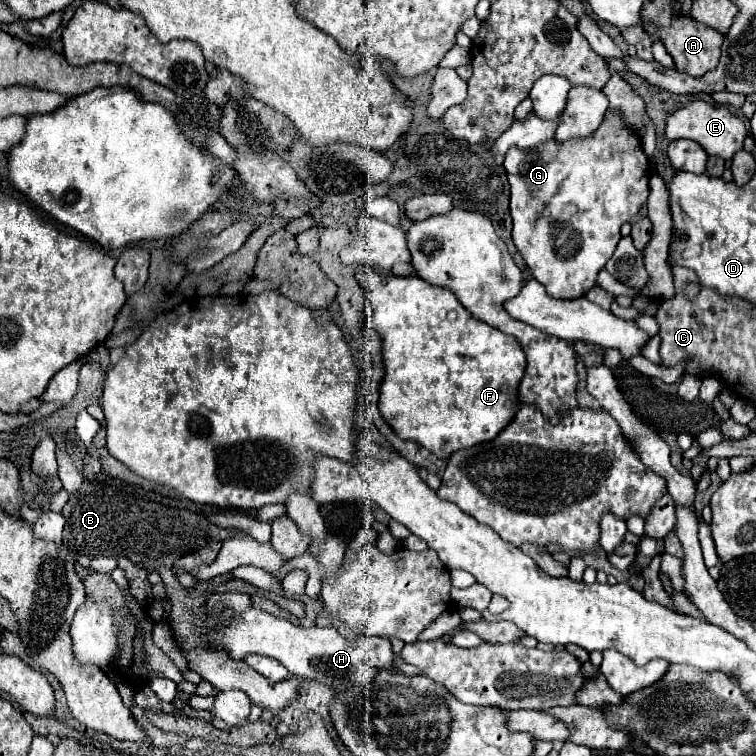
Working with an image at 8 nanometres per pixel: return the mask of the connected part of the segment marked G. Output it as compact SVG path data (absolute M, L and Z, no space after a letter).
M607 111L603 125L591 139L569 141L555 145L549 141L539 149L523 151L509 149L505 157L505 169L511 185L511 217L513 217L513 243L523 255L531 275L547 289L551 297L573 299L585 297L595 285L599 271L613 255L617 241L621 239L621 225L639 213L641 205L649 197L649 159L641 149L641 141L623 125L619 113Z

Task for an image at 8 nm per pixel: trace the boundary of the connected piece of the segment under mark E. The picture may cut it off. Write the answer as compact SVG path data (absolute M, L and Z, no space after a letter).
M689 101L681 109L673 111L667 117L665 123L665 139L667 141L677 141L677 139L691 139L697 141L707 155L719 155L723 159L731 159L735 151L743 149L743 139L747 135L747 129L739 117L735 117L727 107L715 107L707 101Z

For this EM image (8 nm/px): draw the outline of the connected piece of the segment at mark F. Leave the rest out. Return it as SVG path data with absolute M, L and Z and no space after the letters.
M361 269L357 271L357 277L361 279L361 283L367 289L367 301L369 307L373 311L373 327L375 331L381 333L383 337L383 359L385 359L385 379L381 383L381 397L379 397L379 409L381 415L385 417L385 421L395 429L395 433L401 439L407 441L415 441L421 447L429 449L435 457L439 459L449 459L451 453L455 453L457 449L467 449L469 445L481 445L483 441L493 441L493 437L497 437L497 433L501 433L501 429L505 429L505 425L509 425L509 421L513 421L513 413L517 413L517 407L521 407L521 403L517 401L517 385L521 383L521 377L525 373L525 353L521 351L521 345L517 343L515 337L501 333L499 329L487 325L485 321L473 317L473 313L469 313L459 301L457 297L447 291L447 289L439 289L435 285L429 285L427 281L423 281L421 277L395 277L395 275L379 275L375 269Z

